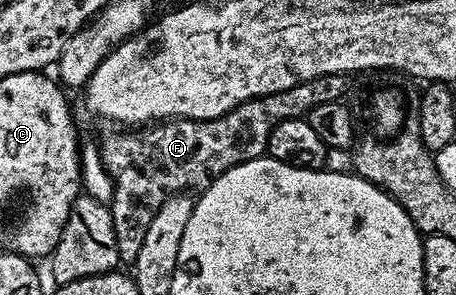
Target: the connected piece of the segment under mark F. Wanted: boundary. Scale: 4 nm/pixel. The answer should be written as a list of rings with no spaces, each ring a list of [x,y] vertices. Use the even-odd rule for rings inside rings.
[[[345,76],[315,78],[306,84],[295,86],[290,92],[277,92],[274,96],[260,96],[257,100],[243,102],[235,110],[214,120],[166,120],[154,123],[144,130],[113,130],[117,132],[111,133],[102,144],[99,144],[99,151],[103,166],[109,171],[109,177],[113,179],[113,194],[108,207],[114,222],[120,263],[125,266],[135,264],[147,228],[167,198],[193,190],[189,188],[204,190],[209,187],[212,180],[219,178],[227,170],[248,160],[264,157],[269,147],[271,130],[280,120],[301,118],[315,106],[332,100],[340,101],[345,82],[347,82]]]

